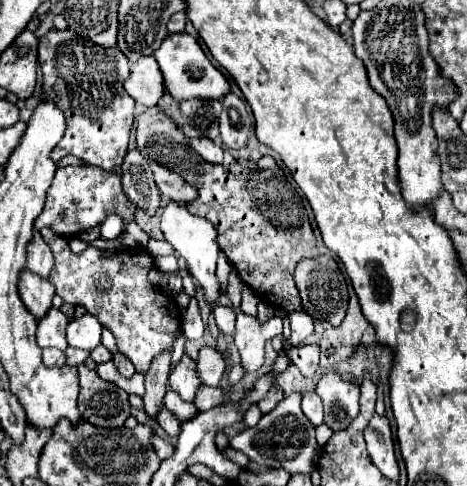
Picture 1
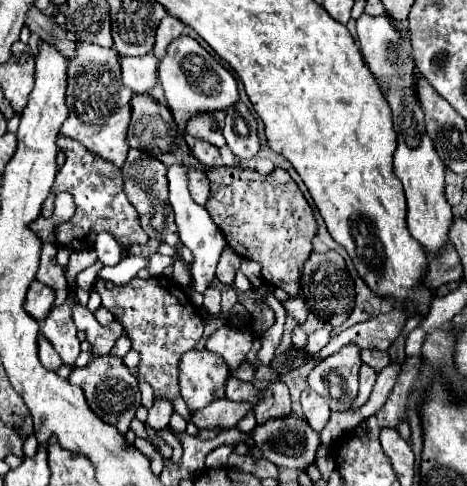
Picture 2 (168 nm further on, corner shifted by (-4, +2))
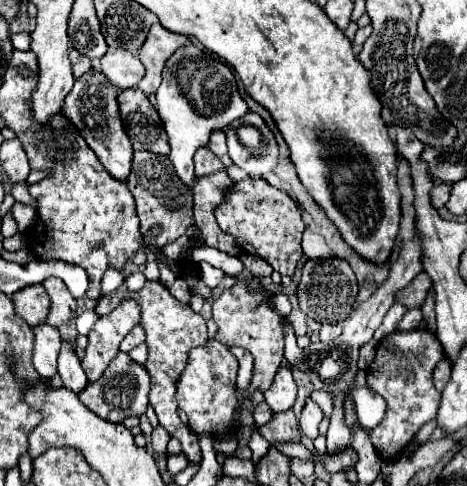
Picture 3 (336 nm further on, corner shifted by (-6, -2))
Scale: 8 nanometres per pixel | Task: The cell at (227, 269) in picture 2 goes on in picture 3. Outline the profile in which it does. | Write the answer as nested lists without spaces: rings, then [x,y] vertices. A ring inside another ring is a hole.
[[[222,170],[216,174],[208,174],[194,182],[194,222],[196,228],[204,234],[204,242],[228,254],[240,254],[236,240],[230,234],[224,234],[214,218],[214,210],[226,200],[230,190],[234,188],[234,180]]]

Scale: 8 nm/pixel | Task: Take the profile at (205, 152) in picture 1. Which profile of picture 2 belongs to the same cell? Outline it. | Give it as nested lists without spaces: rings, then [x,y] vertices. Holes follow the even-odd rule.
[[[196,140],[196,142],[194,142],[194,146],[192,146],[192,154],[194,154],[194,156],[196,156],[204,166],[210,166],[210,168],[222,166],[220,152],[218,152],[218,148],[214,148],[210,142]]]

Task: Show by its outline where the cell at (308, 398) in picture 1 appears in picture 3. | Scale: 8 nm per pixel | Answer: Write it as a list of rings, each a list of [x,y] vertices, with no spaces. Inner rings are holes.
[[[310,398],[306,400],[302,414],[300,414],[300,428],[308,438],[316,438],[318,436],[318,424],[324,418],[324,412],[320,410],[320,406],[316,406],[316,402],[312,402]]]

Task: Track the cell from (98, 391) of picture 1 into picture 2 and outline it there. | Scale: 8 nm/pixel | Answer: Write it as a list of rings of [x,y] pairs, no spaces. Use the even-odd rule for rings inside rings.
[[[110,354],[92,358],[88,362],[88,366],[74,368],[74,372],[70,374],[68,380],[84,390],[84,396],[86,396],[86,402],[88,402],[90,410],[102,422],[108,422],[108,424],[116,426],[118,430],[122,430],[122,434],[128,432],[130,422],[132,422],[132,418],[134,418],[134,414],[140,406],[140,390],[138,390],[136,376],[124,366],[122,358],[114,358]]]

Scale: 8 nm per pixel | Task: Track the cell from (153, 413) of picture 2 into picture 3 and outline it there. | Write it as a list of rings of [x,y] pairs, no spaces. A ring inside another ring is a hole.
[[[162,426],[154,428],[154,432],[152,432],[152,448],[154,448],[156,454],[160,454],[160,456],[166,454],[166,444],[168,444],[168,440],[170,440],[170,434],[168,434]]]

